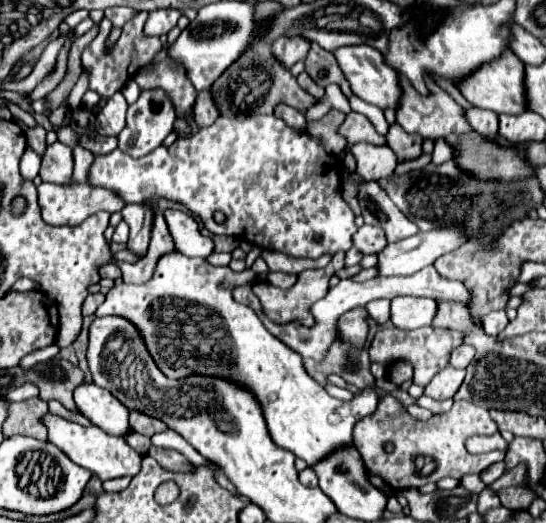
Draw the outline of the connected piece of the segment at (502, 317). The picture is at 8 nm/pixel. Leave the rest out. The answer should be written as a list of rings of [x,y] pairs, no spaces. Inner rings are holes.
[[[503,310],[491,312],[489,316],[483,318],[483,326],[485,326],[485,332],[487,332],[489,336],[499,334],[499,332],[503,330],[503,324],[507,324],[507,314],[505,314]]]

